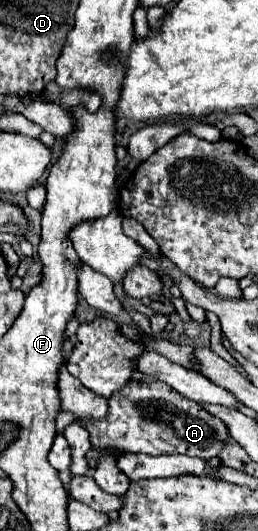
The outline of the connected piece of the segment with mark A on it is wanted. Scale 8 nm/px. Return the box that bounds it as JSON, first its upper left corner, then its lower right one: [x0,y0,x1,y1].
[83,381,229,459]

